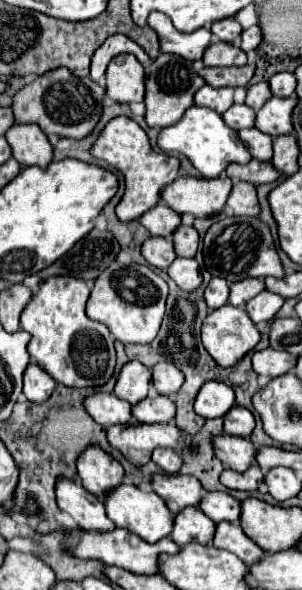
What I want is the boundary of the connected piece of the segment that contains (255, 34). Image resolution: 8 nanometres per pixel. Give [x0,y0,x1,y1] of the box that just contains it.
[240,26,262,52]

